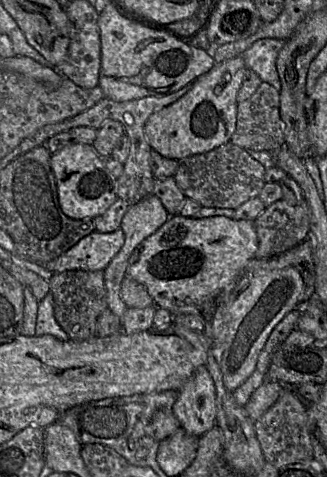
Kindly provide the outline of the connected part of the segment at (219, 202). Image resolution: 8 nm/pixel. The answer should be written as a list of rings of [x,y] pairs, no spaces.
[[[230,142],[211,151],[178,160],[173,178],[186,198],[207,208],[236,209],[251,198],[258,197],[266,183],[266,168],[245,149]]]

